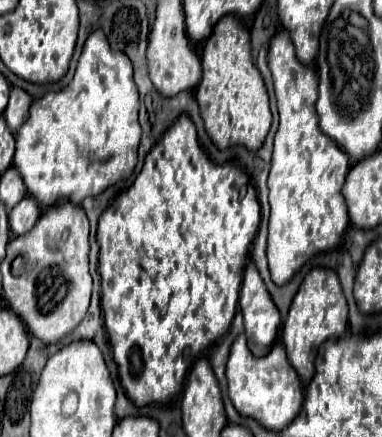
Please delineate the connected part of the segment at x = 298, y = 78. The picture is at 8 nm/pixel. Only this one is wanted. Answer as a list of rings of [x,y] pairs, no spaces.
[[[287,31],[275,35],[269,47],[269,69],[273,73],[275,83],[275,97],[279,109],[279,129],[275,133],[275,149],[273,149],[273,163],[269,173],[269,203],[271,203],[271,219],[269,219],[269,245],[267,245],[267,259],[269,259],[269,273],[275,285],[285,285],[293,279],[293,275],[317,253],[325,253],[335,249],[349,225],[347,205],[343,203],[343,175],[347,175],[349,157],[337,147],[333,139],[329,139],[319,129],[319,117],[315,111],[317,103],[317,75],[313,69],[299,63],[295,57],[293,43]]]

